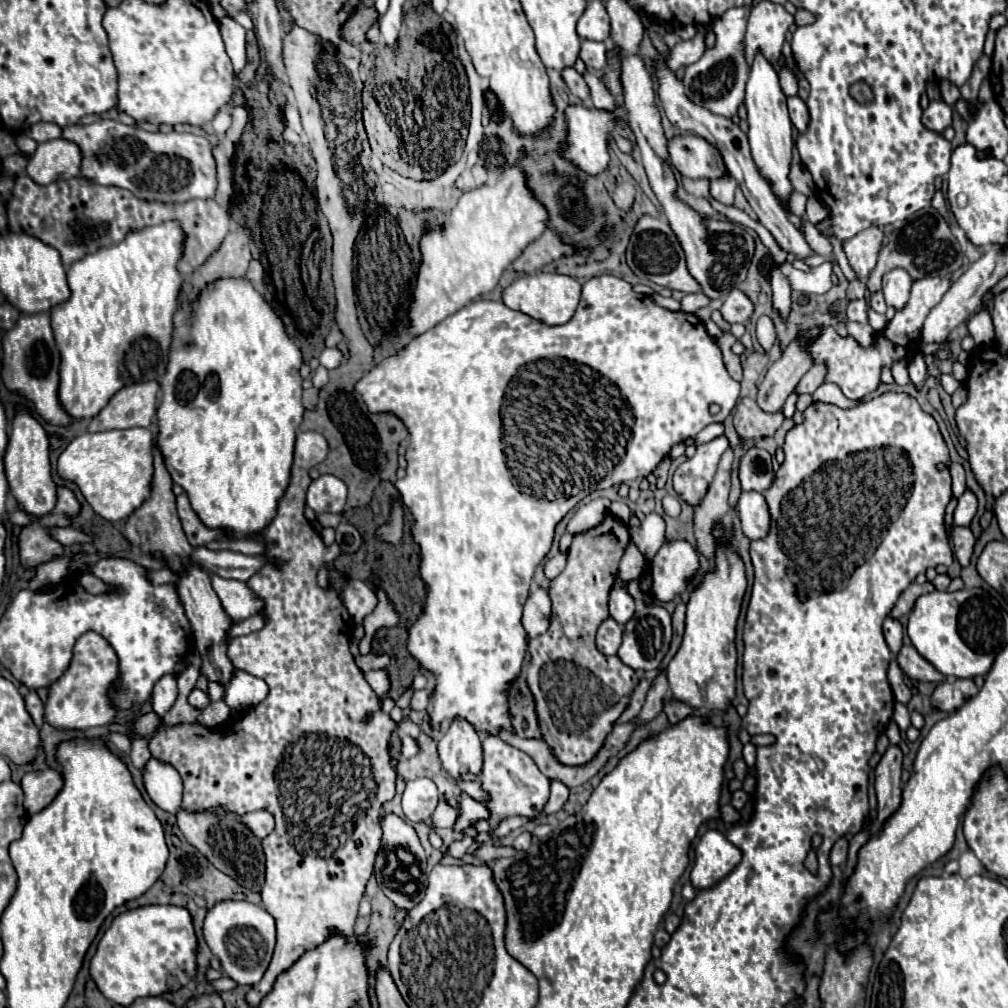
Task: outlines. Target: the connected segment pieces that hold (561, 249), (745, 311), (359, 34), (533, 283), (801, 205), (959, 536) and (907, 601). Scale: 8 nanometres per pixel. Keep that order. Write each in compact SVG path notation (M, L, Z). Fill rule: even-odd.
M545 229L545 233L529 243L529 247L525 247L525 251L513 261L515 271L519 273L535 273L539 271L543 265L557 261L563 255L573 255L577 249L567 245L567 243L559 243L559 235L555 233L555 229Z
M733 289L719 311L727 323L745 323L753 315L753 303L739 289Z
M361 9L361 11L355 11L353 17L345 23L343 27L343 35L349 43L353 45L359 45L359 43L365 43L365 31L369 29L369 25L375 21L375 9Z
M535 273L535 275L523 275L515 279L511 285L503 289L503 303L515 311L523 311L533 319L545 321L547 325L563 325L567 323L579 303L581 295L581 285L569 277L569 275L559 275L559 273Z
M797 191L789 197L789 201L791 201L791 211L795 213L795 215L803 215L806 212L806 203L807 197Z
M953 527L953 549L955 549L955 557L957 561L965 567L969 565L971 553L973 553L973 545L975 545L975 537L971 533L969 527Z
M911 583L911 585L901 593L901 597L899 597L897 605L895 605L895 607L893 607L893 611L891 611L891 617L901 619L903 615L911 613L911 609L913 609L915 601L917 601L921 595L929 593L929 591L933 591L933 585L931 585L931 583L923 583L923 585L919 585L919 583Z

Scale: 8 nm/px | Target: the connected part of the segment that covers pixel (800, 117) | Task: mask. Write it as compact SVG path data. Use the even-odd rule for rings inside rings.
M789 97L789 99L787 99L787 105L789 105L789 117L791 117L791 123L793 123L799 131L805 131L807 123L809 123L807 105L805 105L799 97Z

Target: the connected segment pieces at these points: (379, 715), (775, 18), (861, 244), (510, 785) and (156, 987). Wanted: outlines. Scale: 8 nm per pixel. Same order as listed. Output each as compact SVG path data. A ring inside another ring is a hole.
M315 431L299 433L295 441L289 487L279 499L275 519L257 535L265 543L269 563L247 581L247 587L263 599L261 613L265 625L259 631L233 639L227 649L233 667L265 679L269 685L269 695L265 701L251 707L251 713L239 717L233 715L225 725L211 729L199 723L179 723L167 727L155 711L137 717L131 727L119 723L107 725L109 731L129 735L131 739L147 739L151 755L177 769L183 779L185 811L225 807L225 811L243 815L265 809L275 817L273 833L261 841L267 867L267 881L261 897L263 907L275 917L277 945L263 979L247 993L251 1007L259 1005L259 1001L273 989L279 973L289 969L307 949L321 945L329 937L331 927L343 935L353 935L359 901L365 893L365 883L371 877L375 855L381 847L381 807L395 797L397 779L397 771L389 755L389 737L397 723L381 709L381 699L369 687L349 651L353 619L341 603L341 583L345 583L345 577L333 565L341 549L337 543L325 545L303 513L305 493L311 483L309 469L327 457L327 441ZM321 567L327 567L329 571L329 585L325 589L317 583L317 573Z
M761 1L751 9L747 35L745 35L745 57L747 63L753 61L757 49L765 53L765 57L779 71L779 55L785 41L785 33L793 23L793 15L789 15L783 5L775 5L769 1Z
M869 227L843 243L843 251L847 253L849 265L855 271L857 279L867 279L873 271L881 251L881 241L883 231L879 227Z
M483 735L483 769L479 775L481 789L487 793L485 807L489 809L491 831L507 817L527 817L537 819L549 799L549 779L537 769L533 759L523 751L503 743L497 735Z
M147 905L119 913L103 933L91 959L89 973L99 991L113 1003L127 1007L137 997L179 989L197 973L197 939L189 911L173 905Z

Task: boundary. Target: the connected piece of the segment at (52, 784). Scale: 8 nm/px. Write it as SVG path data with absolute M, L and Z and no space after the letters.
M55 769L25 773L25 777L21 779L21 789L25 793L27 813L33 815L45 809L61 791L61 787L63 787L63 779L61 773Z

